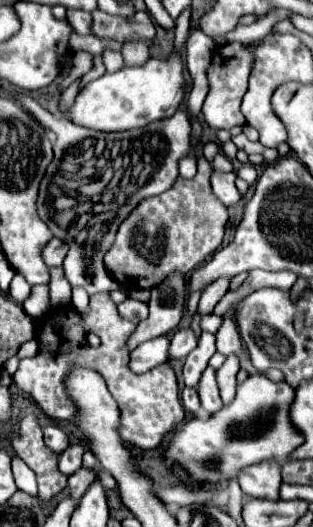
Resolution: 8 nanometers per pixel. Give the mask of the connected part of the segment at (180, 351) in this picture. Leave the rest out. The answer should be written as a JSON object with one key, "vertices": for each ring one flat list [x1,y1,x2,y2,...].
{"vertices":[[181,328,173,334,171,338,171,348,169,348,169,358,177,360,177,358,185,358,193,348,197,348,199,338,195,336,195,332,191,328]]}

